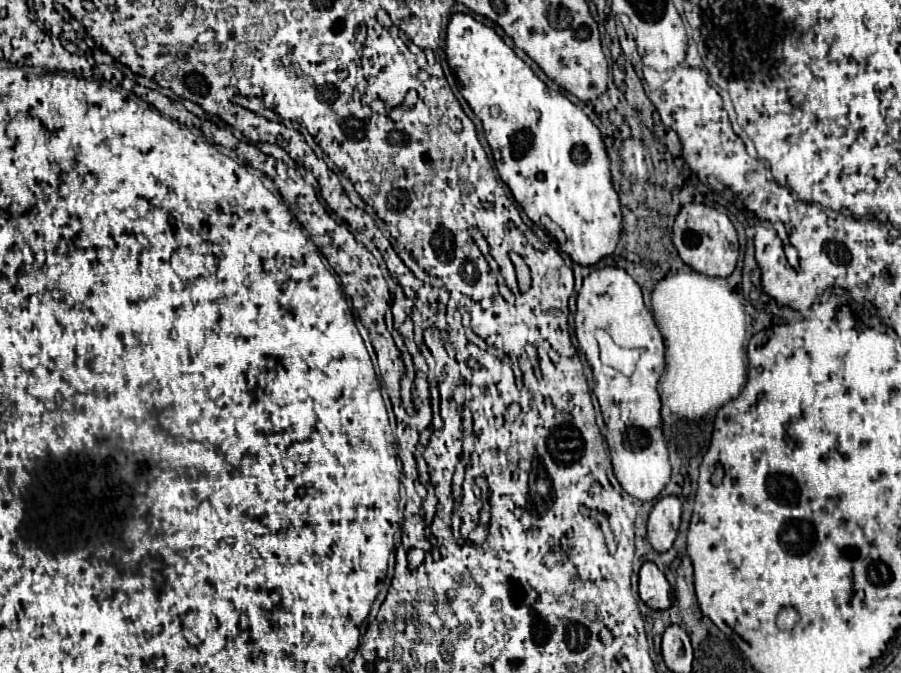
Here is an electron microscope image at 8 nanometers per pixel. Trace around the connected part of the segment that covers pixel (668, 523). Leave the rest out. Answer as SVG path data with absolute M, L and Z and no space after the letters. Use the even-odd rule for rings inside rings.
M661 497L647 523L647 541L659 553L669 551L681 523L681 501L677 497Z

